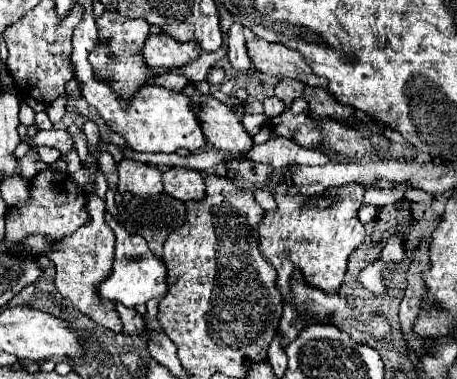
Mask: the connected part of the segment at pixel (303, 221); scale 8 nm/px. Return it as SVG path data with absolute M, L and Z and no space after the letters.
M281 182L275 188L277 210L265 212L259 222L259 236L261 236L261 252L273 262L277 270L277 286L281 290L283 302L289 302L289 278L293 270L301 270L305 280L325 292L337 292L343 276L347 272L349 256L365 242L365 226L357 218L359 208L363 206L365 186L359 182L343 184L327 188L327 196L335 198L335 202L327 208L307 208L309 196L305 194L287 194L291 182Z

